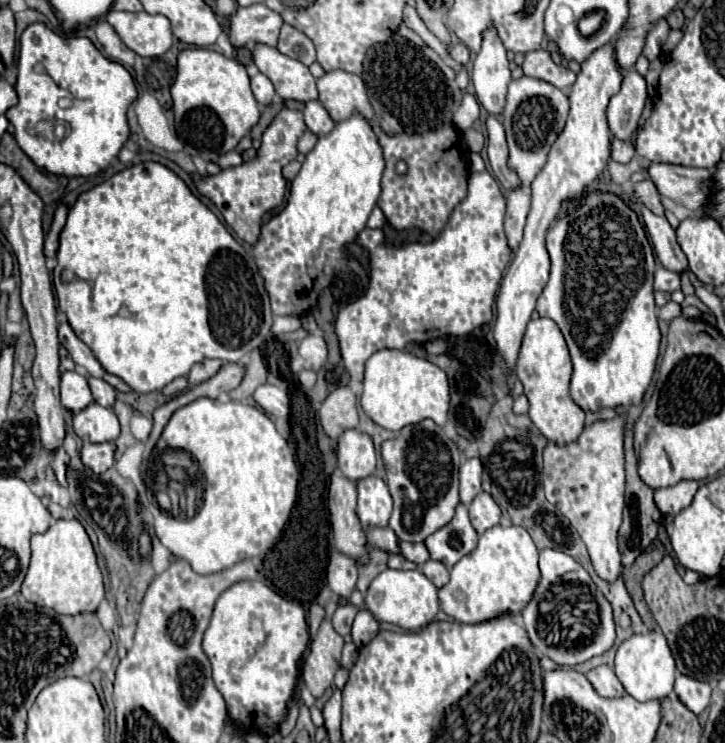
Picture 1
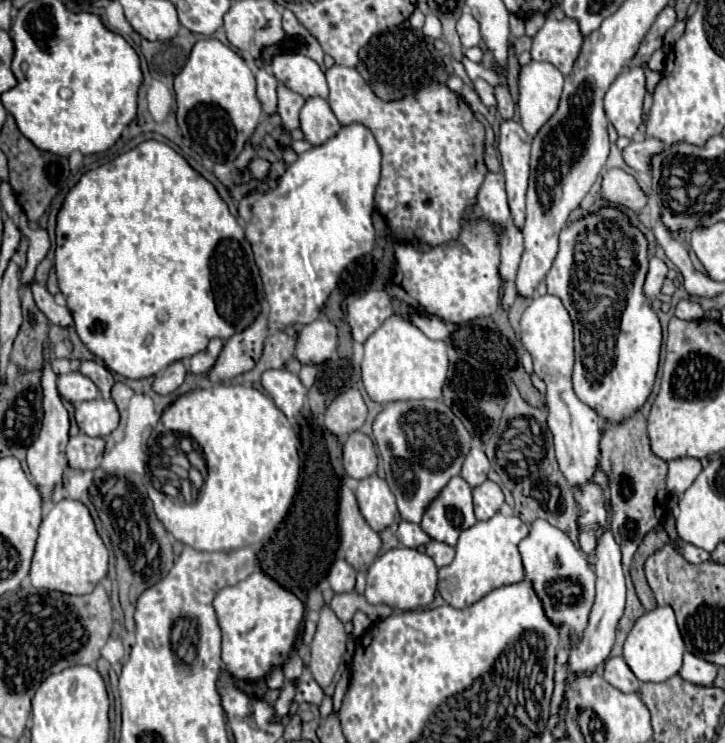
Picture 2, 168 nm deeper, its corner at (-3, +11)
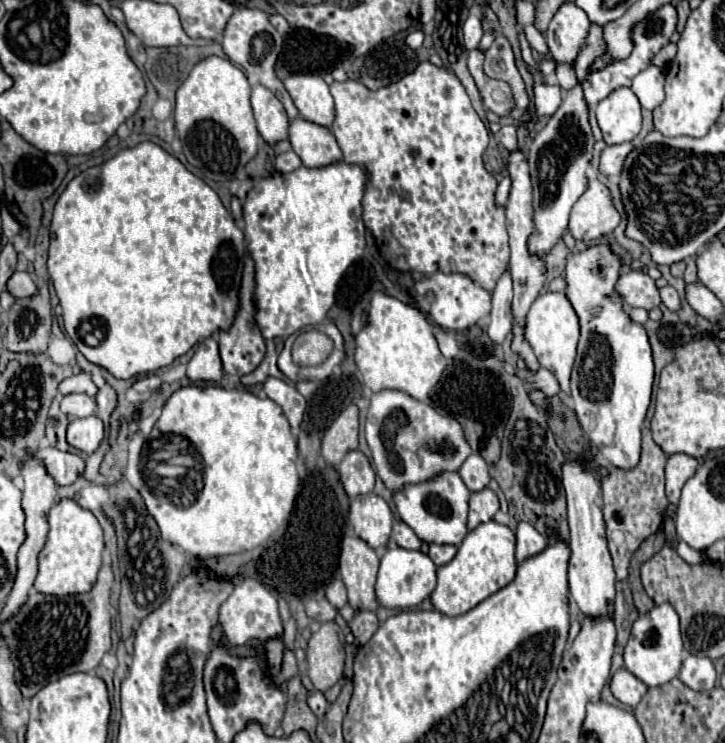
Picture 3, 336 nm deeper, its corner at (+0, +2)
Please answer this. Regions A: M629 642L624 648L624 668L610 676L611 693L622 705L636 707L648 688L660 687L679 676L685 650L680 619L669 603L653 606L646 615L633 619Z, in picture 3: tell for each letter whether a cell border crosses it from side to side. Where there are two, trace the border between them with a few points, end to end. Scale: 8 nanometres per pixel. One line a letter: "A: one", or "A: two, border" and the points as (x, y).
A: two, border (624, 668), (626, 667), (648, 687)

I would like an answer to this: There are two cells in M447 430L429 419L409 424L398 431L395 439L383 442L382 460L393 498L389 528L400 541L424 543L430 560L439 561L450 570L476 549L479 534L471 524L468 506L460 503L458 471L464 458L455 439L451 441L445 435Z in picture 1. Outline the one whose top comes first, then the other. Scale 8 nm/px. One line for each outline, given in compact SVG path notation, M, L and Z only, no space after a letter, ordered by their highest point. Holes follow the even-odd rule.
M421 420L421 423L402 428L395 439L383 442L385 480L393 498L388 526L400 541L424 543L429 535L453 519L459 506L458 471L464 458L455 439L451 441L445 435L447 430L447 427L439 427L433 420Z
M459 503L453 519L429 535L424 545L429 550L430 560L439 561L450 570L465 555L474 551L478 542L479 534L471 524L468 506Z

